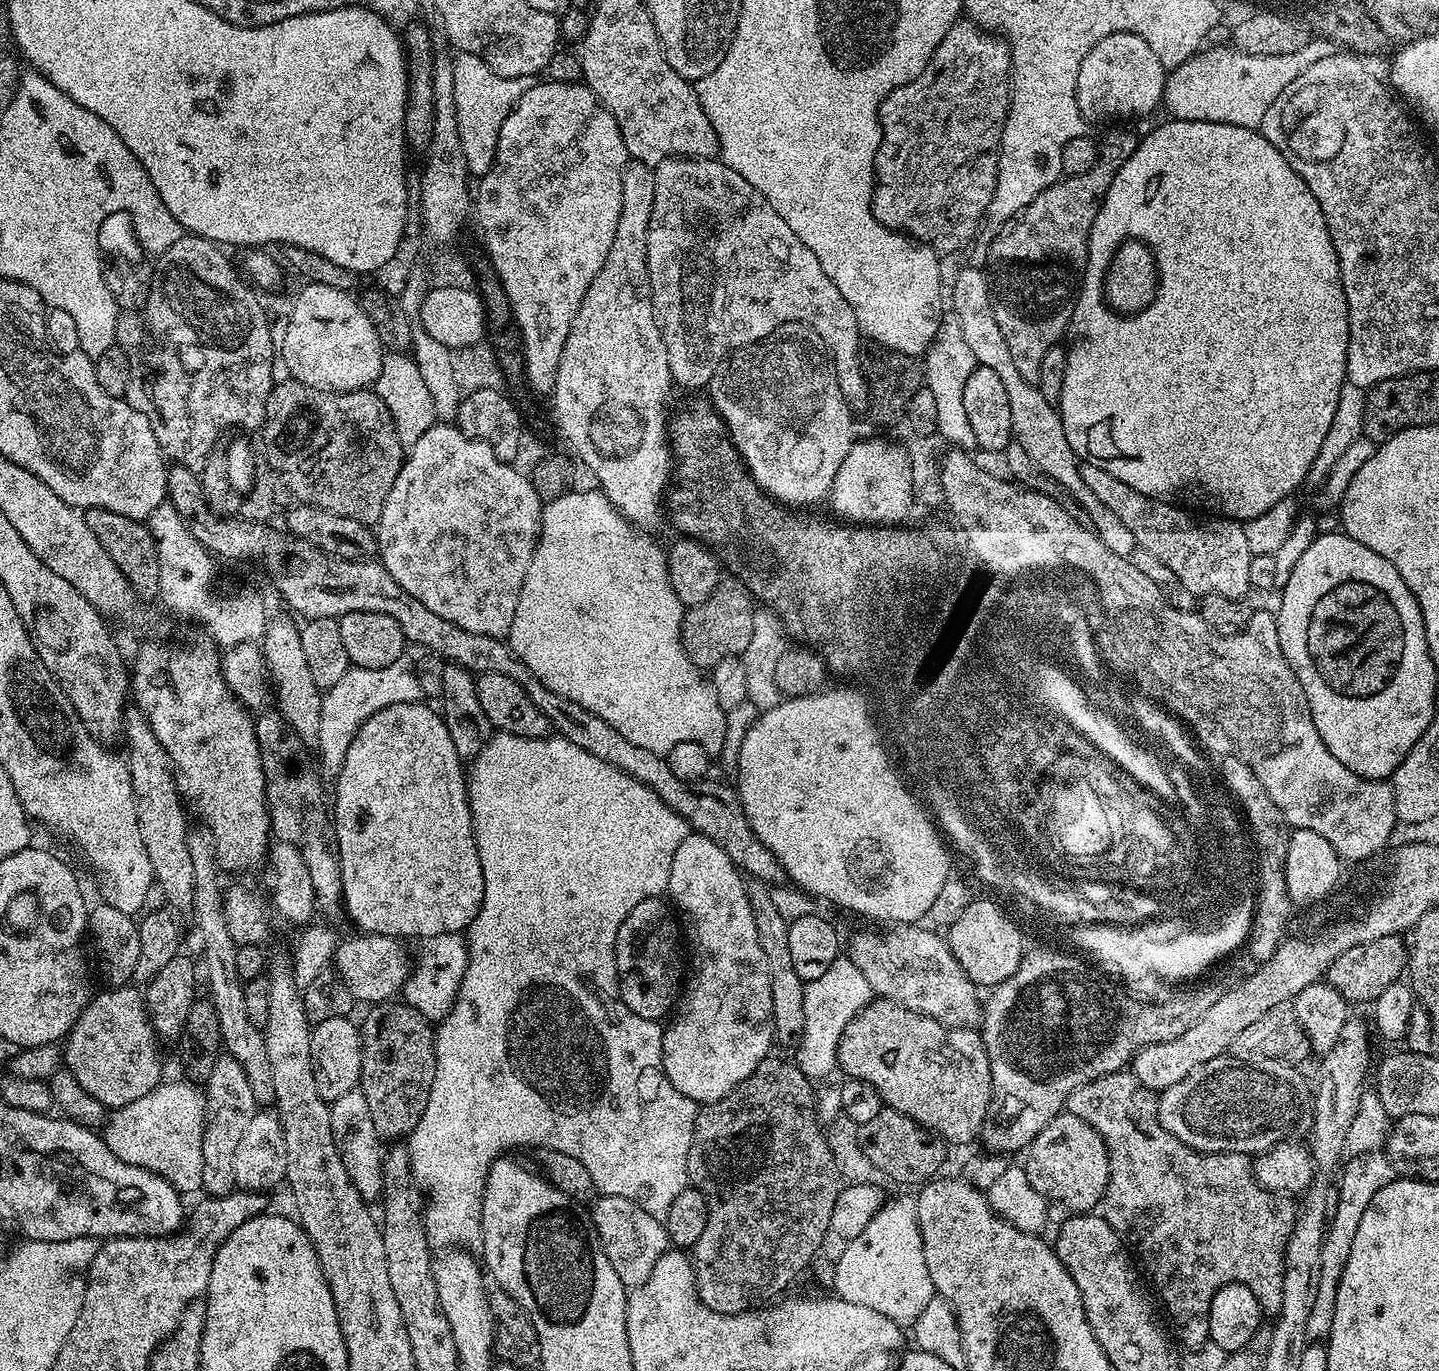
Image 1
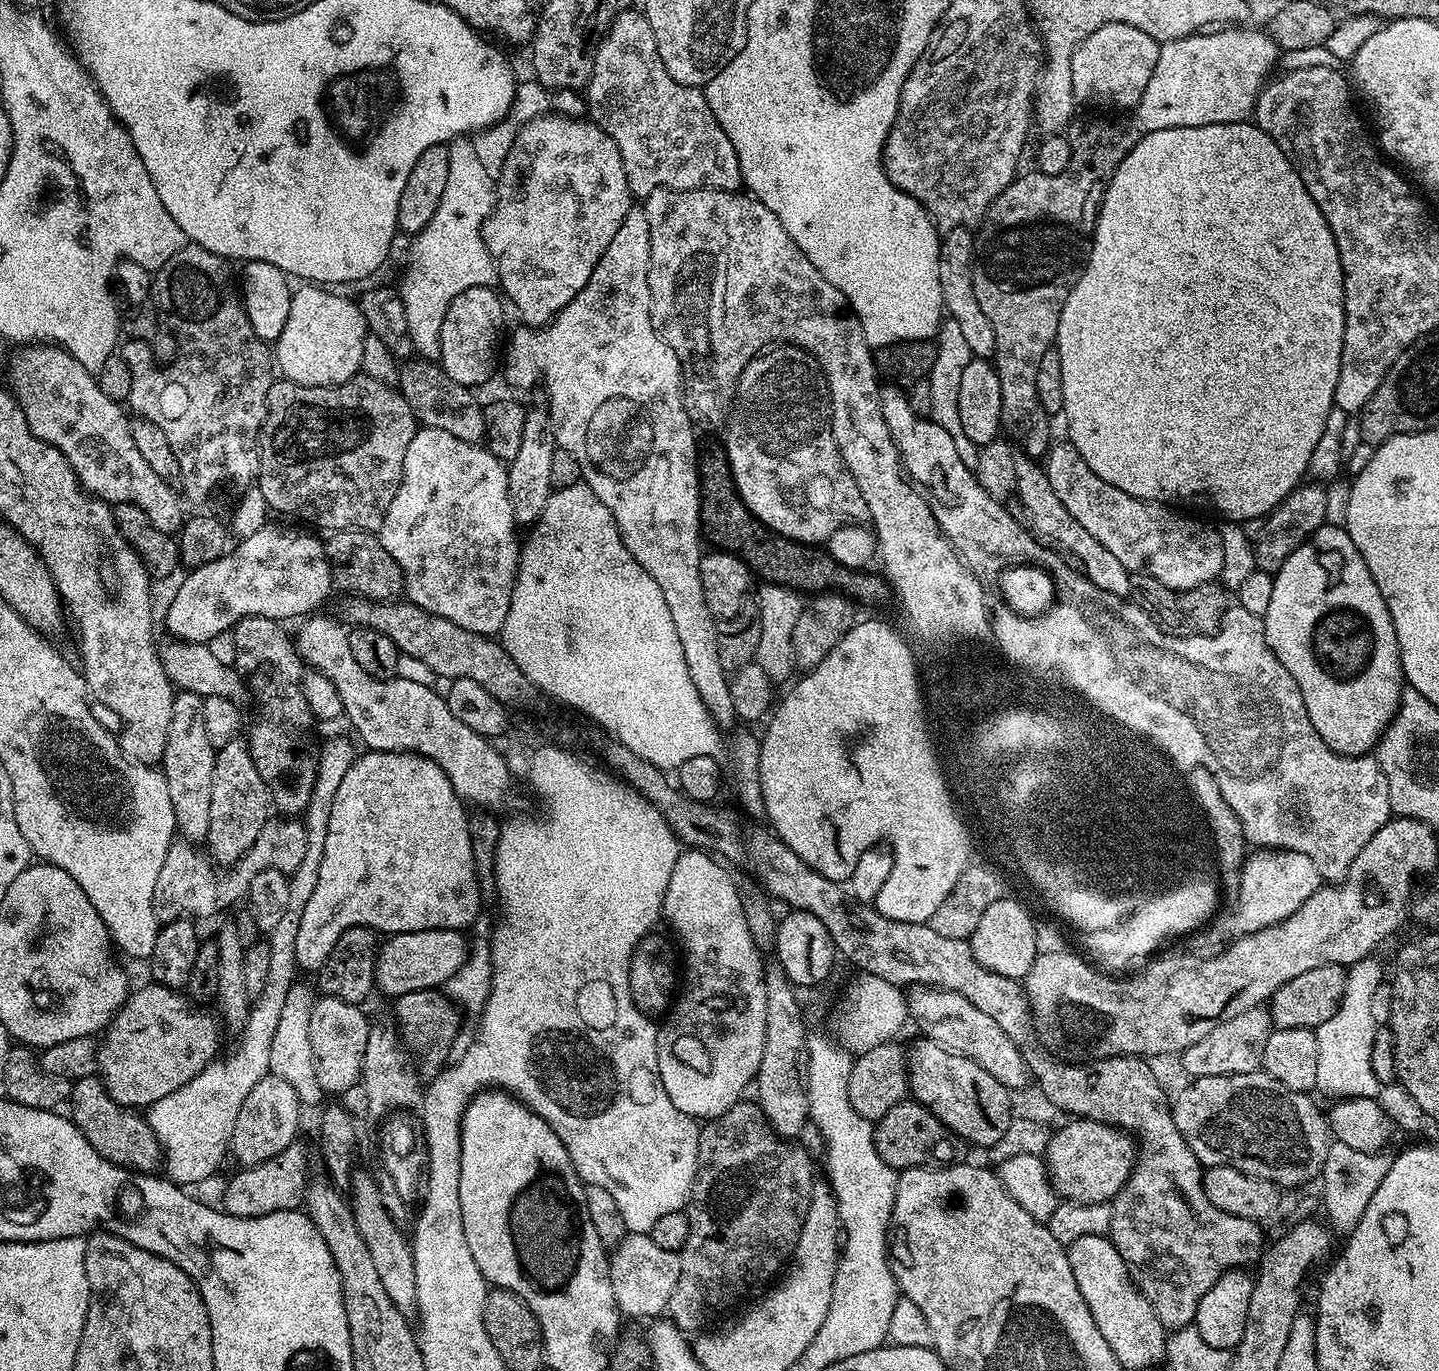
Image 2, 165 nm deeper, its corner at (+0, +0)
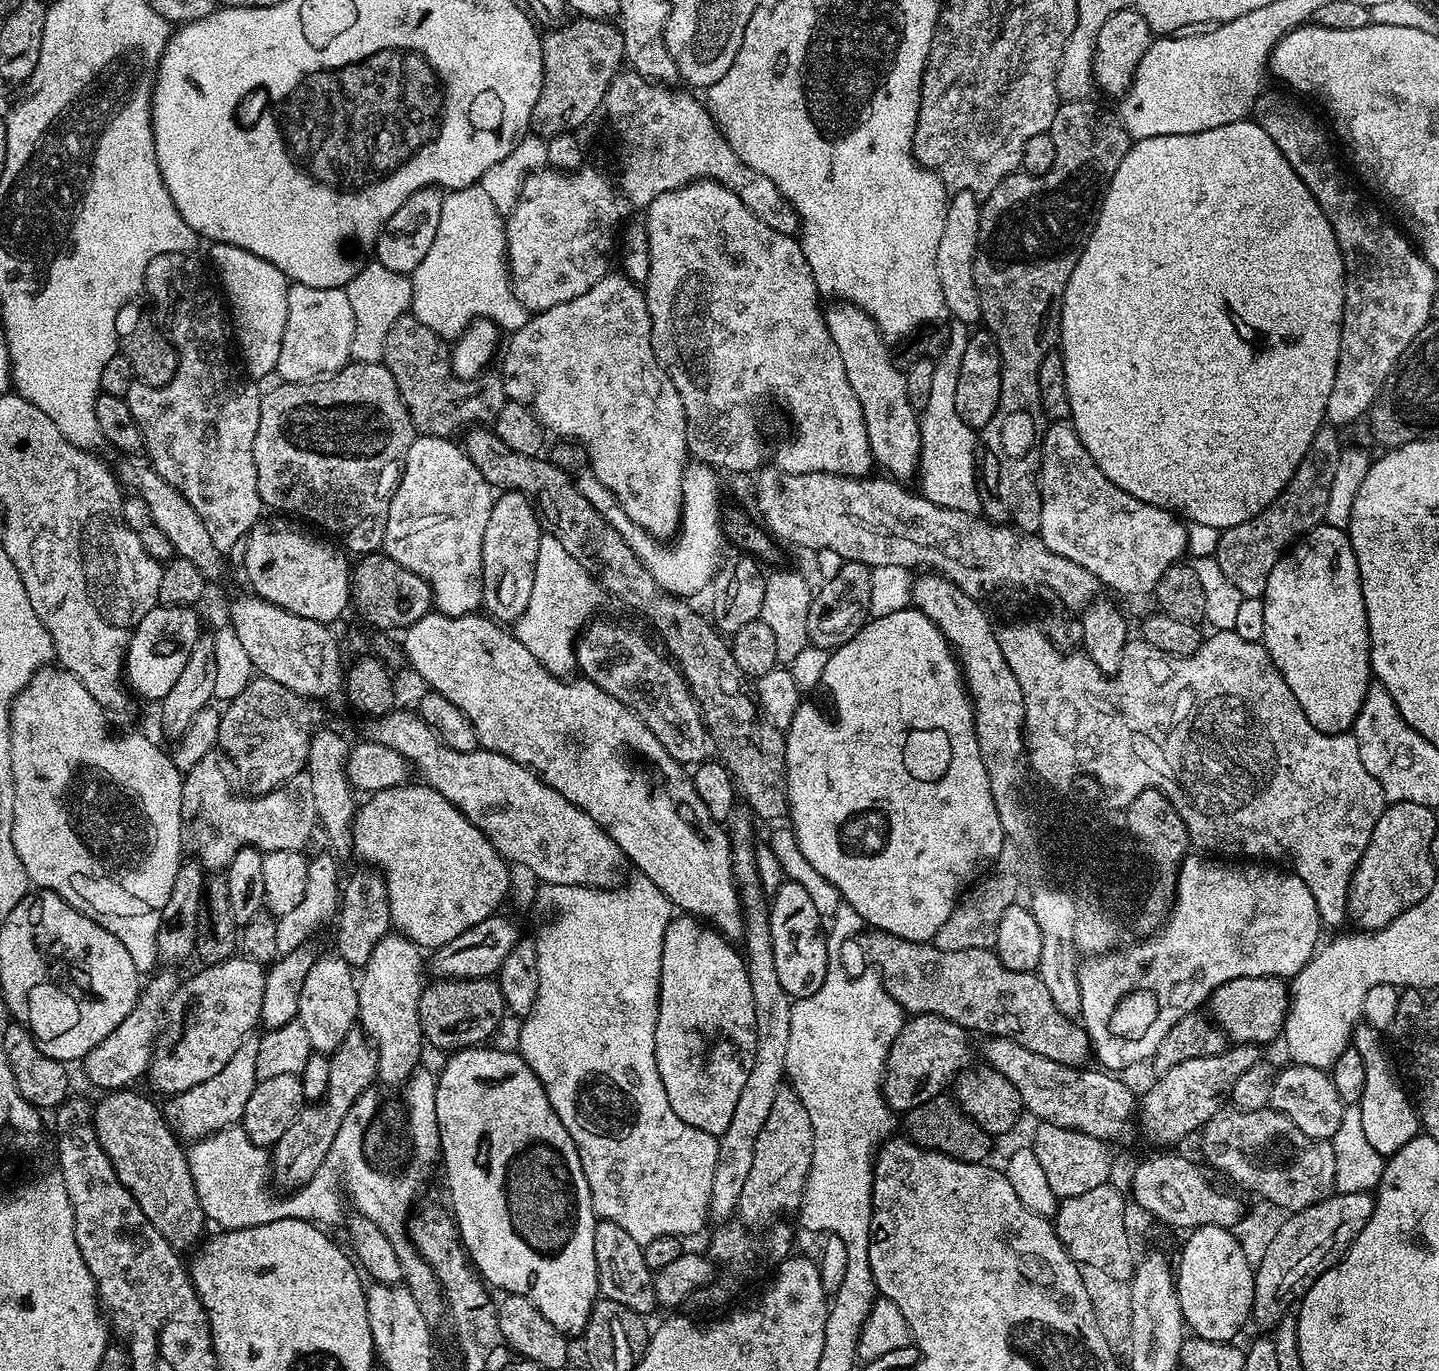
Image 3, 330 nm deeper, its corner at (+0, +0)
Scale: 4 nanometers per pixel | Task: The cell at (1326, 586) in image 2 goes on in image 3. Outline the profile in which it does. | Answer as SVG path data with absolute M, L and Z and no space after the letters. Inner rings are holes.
M1326 523L1309 530L1294 550L1285 552L1274 570L1270 570L1262 599L1265 608L1262 643L1268 649L1274 666L1282 674L1286 686L1290 686L1294 698L1298 698L1302 714L1306 714L1310 726L1328 736L1349 731L1358 718L1358 710L1362 710L1362 702L1373 674L1360 571L1354 550L1348 543L1347 531Z

